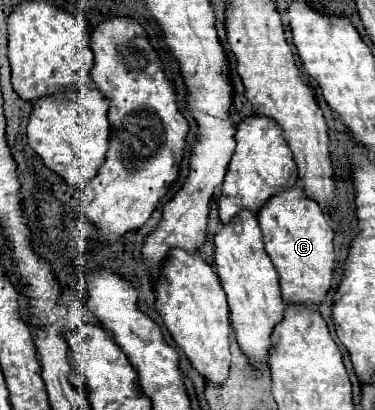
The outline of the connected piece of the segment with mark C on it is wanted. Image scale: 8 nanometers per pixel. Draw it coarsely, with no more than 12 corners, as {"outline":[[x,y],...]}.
{"outline":[[301,188],[257,214],[287,304],[333,286],[333,230]]}

